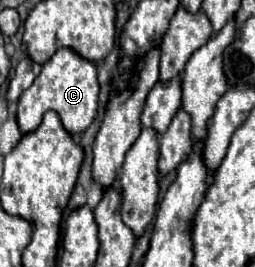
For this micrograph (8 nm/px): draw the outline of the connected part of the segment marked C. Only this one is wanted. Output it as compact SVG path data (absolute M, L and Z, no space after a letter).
M58 49L52 55L52 59L42 65L42 71L34 79L34 83L20 95L16 119L20 131L26 135L38 129L42 115L46 111L56 111L60 115L64 129L72 137L76 137L84 133L86 127L94 121L96 109L98 109L98 79L94 63L82 59L72 49Z

